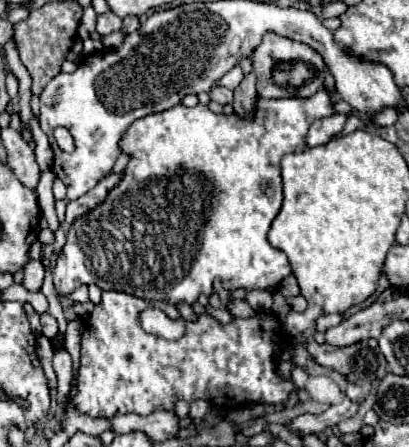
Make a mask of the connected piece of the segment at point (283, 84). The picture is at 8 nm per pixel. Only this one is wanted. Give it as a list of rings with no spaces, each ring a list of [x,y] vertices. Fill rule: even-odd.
[[[266,33],[262,43],[254,51],[252,67],[258,79],[258,97],[264,99],[282,99],[282,97],[300,97],[308,99],[318,89],[322,89],[326,65],[322,55],[314,51],[310,45],[292,41],[274,33]]]

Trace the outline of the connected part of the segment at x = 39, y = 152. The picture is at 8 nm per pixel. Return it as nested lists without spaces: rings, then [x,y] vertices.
[[[32,119],[32,139],[36,141],[34,155],[36,155],[36,161],[38,161],[40,169],[42,171],[50,171],[50,167],[52,167],[52,147],[48,143],[48,137],[38,127],[38,121],[36,119]]]

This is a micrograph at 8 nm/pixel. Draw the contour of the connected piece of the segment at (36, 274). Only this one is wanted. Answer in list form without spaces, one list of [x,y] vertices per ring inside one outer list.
[[[28,261],[26,267],[24,267],[24,281],[22,285],[28,289],[28,291],[40,291],[42,287],[42,279],[44,279],[44,267],[42,267],[42,261]]]

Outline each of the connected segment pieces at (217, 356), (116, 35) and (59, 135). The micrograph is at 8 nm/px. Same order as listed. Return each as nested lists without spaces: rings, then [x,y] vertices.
[[[104,291],[102,301],[94,307],[86,321],[86,329],[80,341],[80,369],[76,373],[76,393],[72,395],[72,405],[78,413],[88,417],[102,417],[110,419],[114,415],[138,413],[150,415],[156,409],[174,409],[178,399],[194,401],[204,399],[212,407],[220,409],[234,409],[246,403],[260,403],[260,405],[286,405],[290,393],[298,391],[292,379],[284,379],[278,373],[278,353],[280,347],[290,343],[288,333],[284,331],[282,323],[272,313],[256,311],[252,317],[240,319],[234,317],[230,323],[220,323],[212,315],[198,315],[194,321],[186,321],[184,337],[176,341],[166,341],[156,335],[148,335],[138,325],[138,313],[146,307],[162,309],[170,319],[180,319],[178,309],[166,301],[146,301],[122,291]]]
[[[122,31],[113,32],[103,36],[102,43],[106,49],[118,48],[123,43],[125,36],[126,34]]]
[[[56,127],[56,129],[54,129],[54,137],[56,137],[56,143],[58,143],[58,147],[60,147],[62,151],[70,153],[70,151],[74,149],[72,135],[70,135],[70,133],[68,133],[64,127]]]

